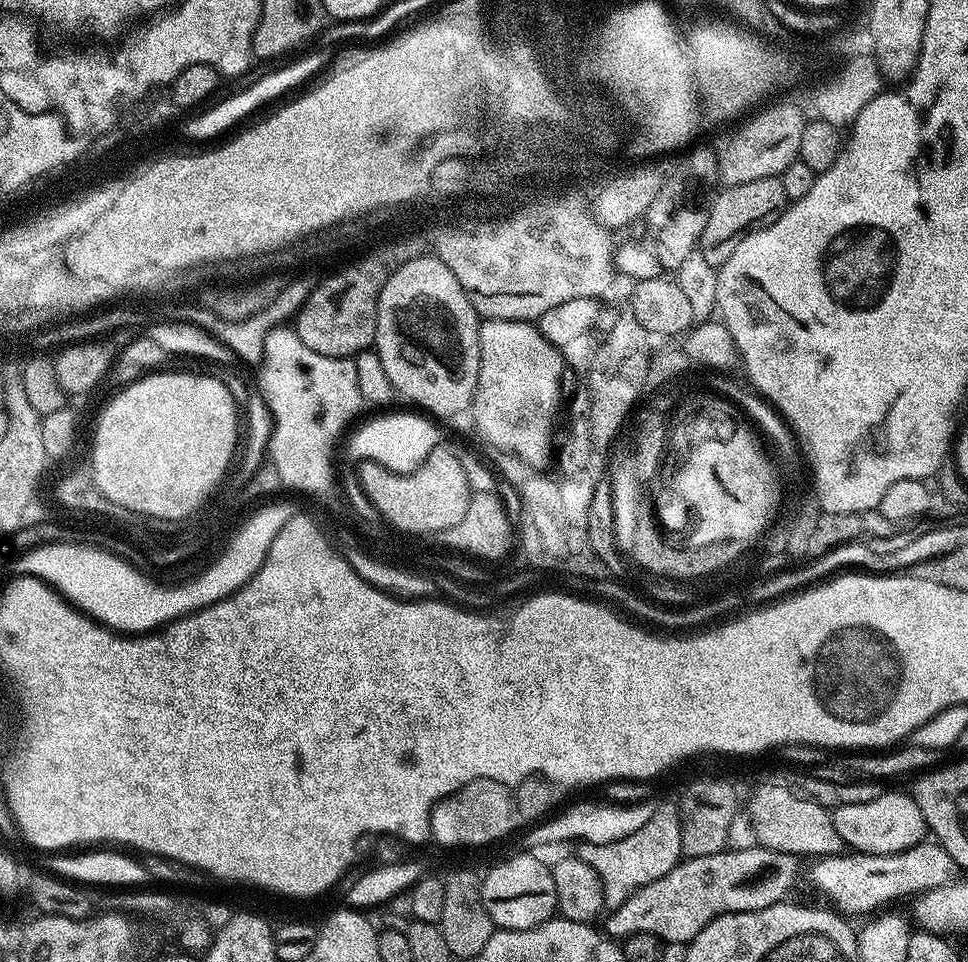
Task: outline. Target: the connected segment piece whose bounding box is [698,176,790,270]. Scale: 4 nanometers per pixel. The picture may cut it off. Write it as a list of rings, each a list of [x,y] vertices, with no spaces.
[[[780,176],[758,178],[755,182],[730,186],[718,192],[711,201],[706,230],[702,230],[702,238],[698,245],[701,256],[717,270],[723,266],[726,258],[730,258],[730,254],[734,254],[734,246],[740,237],[757,232],[759,228],[769,228],[790,203]]]

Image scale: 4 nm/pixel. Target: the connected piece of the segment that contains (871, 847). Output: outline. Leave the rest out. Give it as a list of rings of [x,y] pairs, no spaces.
[[[881,791],[874,802],[854,802],[831,809],[834,830],[844,839],[845,845],[853,853],[894,854],[905,852],[921,843],[928,832],[928,823],[922,818],[922,810],[916,797],[904,792]]]

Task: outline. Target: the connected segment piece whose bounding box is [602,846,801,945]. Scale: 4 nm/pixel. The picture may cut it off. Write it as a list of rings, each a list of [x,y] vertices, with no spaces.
[[[757,846],[752,849],[731,849],[719,852],[718,854],[706,854],[705,856],[689,856],[681,859],[680,863],[674,866],[674,870],[670,870],[670,874],[662,874],[662,878],[658,878],[658,882],[650,882],[646,886],[642,886],[634,894],[630,894],[630,898],[626,898],[626,902],[622,902],[622,906],[611,909],[607,913],[608,921],[602,925],[603,931],[612,938],[623,938],[625,936],[633,936],[641,932],[642,934],[654,934],[665,945],[683,944],[687,945],[688,941],[693,940],[699,932],[714,918],[724,916],[728,912],[753,912],[754,910],[766,910],[766,906],[774,906],[781,903],[785,899],[784,896],[796,884],[796,875],[800,872],[801,861],[797,857],[792,856],[788,852],[776,852],[773,848]]]

